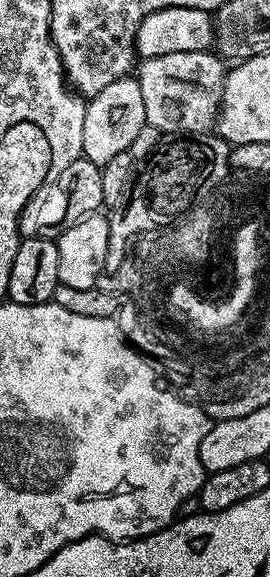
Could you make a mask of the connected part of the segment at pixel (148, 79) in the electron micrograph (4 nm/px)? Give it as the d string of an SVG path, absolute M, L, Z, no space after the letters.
M168 52L165 56L144 58L138 63L137 77L141 100L145 100L147 124L164 135L202 134L216 125L225 77L225 62L218 53Z

